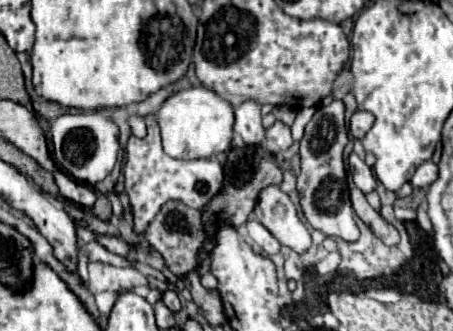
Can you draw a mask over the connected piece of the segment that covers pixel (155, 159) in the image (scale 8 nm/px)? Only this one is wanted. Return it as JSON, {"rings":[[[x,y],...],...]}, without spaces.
{"rings":[[[154,114],[144,116],[148,134],[144,138],[130,136],[128,140],[128,160],[124,168],[124,184],[126,194],[130,198],[132,210],[134,210],[134,232],[142,234],[148,226],[148,222],[156,216],[160,206],[166,200],[182,200],[184,204],[192,208],[204,208],[212,196],[218,194],[222,186],[222,166],[214,158],[198,158],[198,160],[176,160],[170,158],[160,144],[160,130]]]}

